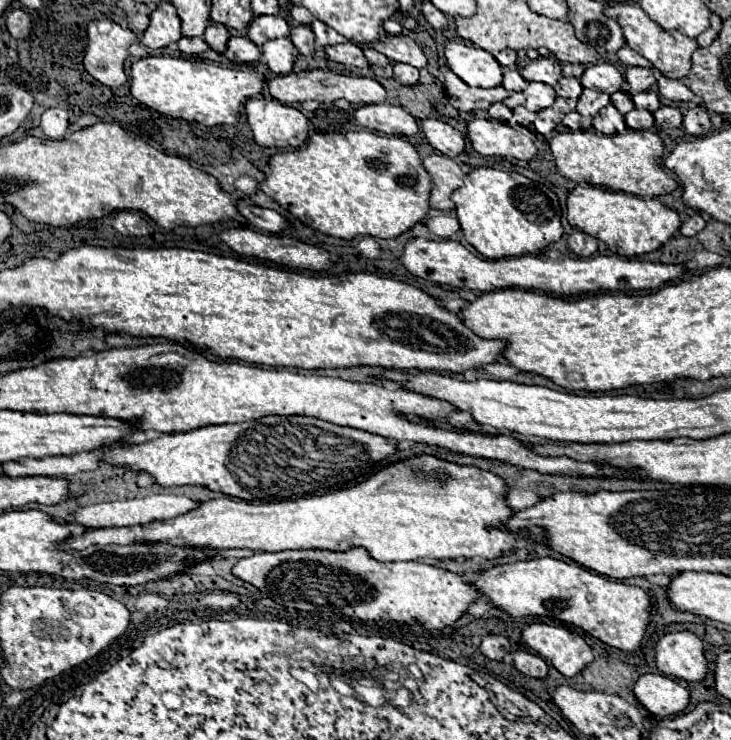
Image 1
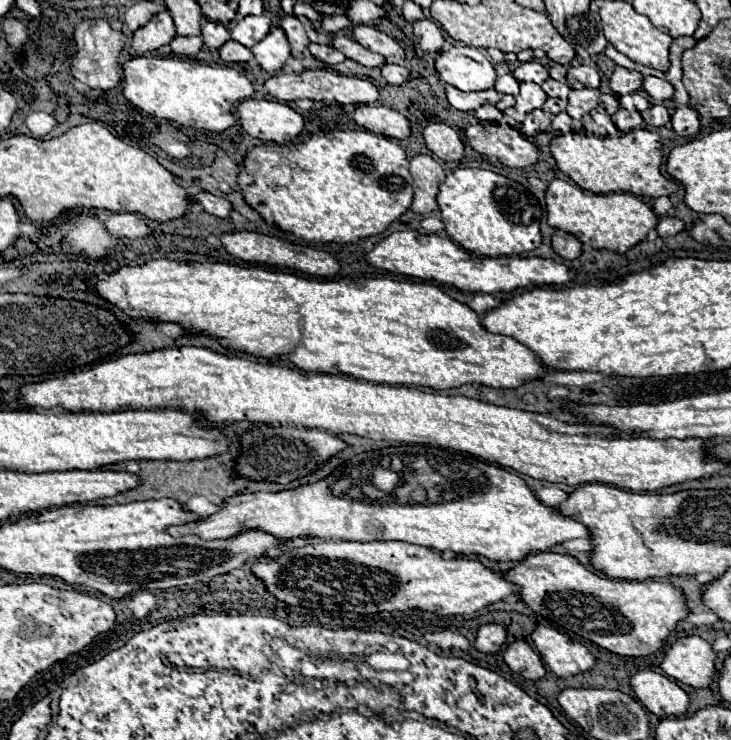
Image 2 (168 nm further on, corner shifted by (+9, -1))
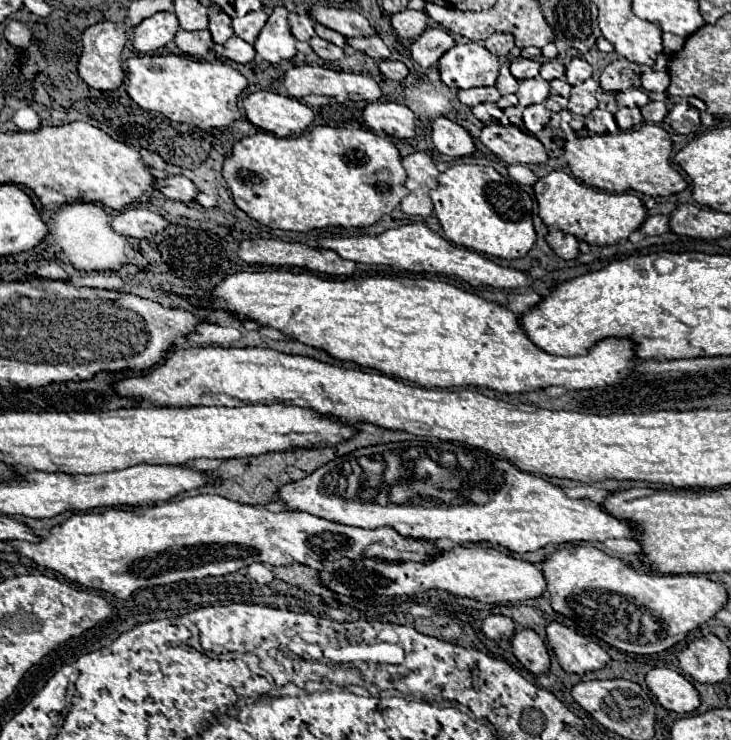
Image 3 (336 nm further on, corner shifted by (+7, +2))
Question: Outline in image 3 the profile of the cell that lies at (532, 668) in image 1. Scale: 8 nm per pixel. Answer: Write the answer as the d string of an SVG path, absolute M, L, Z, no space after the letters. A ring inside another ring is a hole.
M520 629L512 639L514 657L534 675L546 673L550 669L550 655L544 641L532 629Z

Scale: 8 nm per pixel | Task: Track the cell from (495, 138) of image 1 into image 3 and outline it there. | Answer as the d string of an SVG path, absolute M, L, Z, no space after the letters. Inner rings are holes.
M490 123L482 127L478 139L508 165L512 163L538 165L538 163L546 163L548 159L544 145L534 135L524 133L514 125L510 131L500 123Z

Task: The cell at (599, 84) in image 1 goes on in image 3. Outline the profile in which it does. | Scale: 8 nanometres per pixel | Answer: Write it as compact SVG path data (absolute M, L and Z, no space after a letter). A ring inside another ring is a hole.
M572 59L572 63L566 69L566 77L568 77L570 85L576 85L576 83L590 79L592 73L594 73L594 69L586 59Z

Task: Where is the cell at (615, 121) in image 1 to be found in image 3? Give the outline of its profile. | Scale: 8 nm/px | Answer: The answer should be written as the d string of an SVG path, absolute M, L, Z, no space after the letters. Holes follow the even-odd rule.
M598 108L585 117L585 128L589 132L596 134L617 134L621 131L614 115Z

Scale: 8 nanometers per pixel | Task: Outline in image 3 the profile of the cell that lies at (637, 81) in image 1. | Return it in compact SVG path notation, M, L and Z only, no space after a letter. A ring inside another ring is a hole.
M616 59L612 61L600 75L600 87L604 91L626 91L626 89L638 89L640 87L640 65L628 61L628 59Z

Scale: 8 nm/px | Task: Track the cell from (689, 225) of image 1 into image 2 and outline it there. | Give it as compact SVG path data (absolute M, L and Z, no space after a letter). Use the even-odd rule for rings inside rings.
M660 218L658 224L656 224L656 232L658 236L666 238L666 236L674 236L678 232L684 230L684 222L678 220L678 218Z

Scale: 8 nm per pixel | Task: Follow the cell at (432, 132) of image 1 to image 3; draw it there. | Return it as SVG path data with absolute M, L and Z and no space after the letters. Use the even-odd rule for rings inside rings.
M438 117L432 123L432 143L442 155L450 157L464 157L474 151L470 133L446 117Z

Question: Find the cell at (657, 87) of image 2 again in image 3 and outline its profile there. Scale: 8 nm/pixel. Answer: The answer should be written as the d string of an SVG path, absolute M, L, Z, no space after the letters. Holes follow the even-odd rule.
M648 71L642 75L642 87L646 91L654 93L664 93L670 87L670 75L666 71Z

